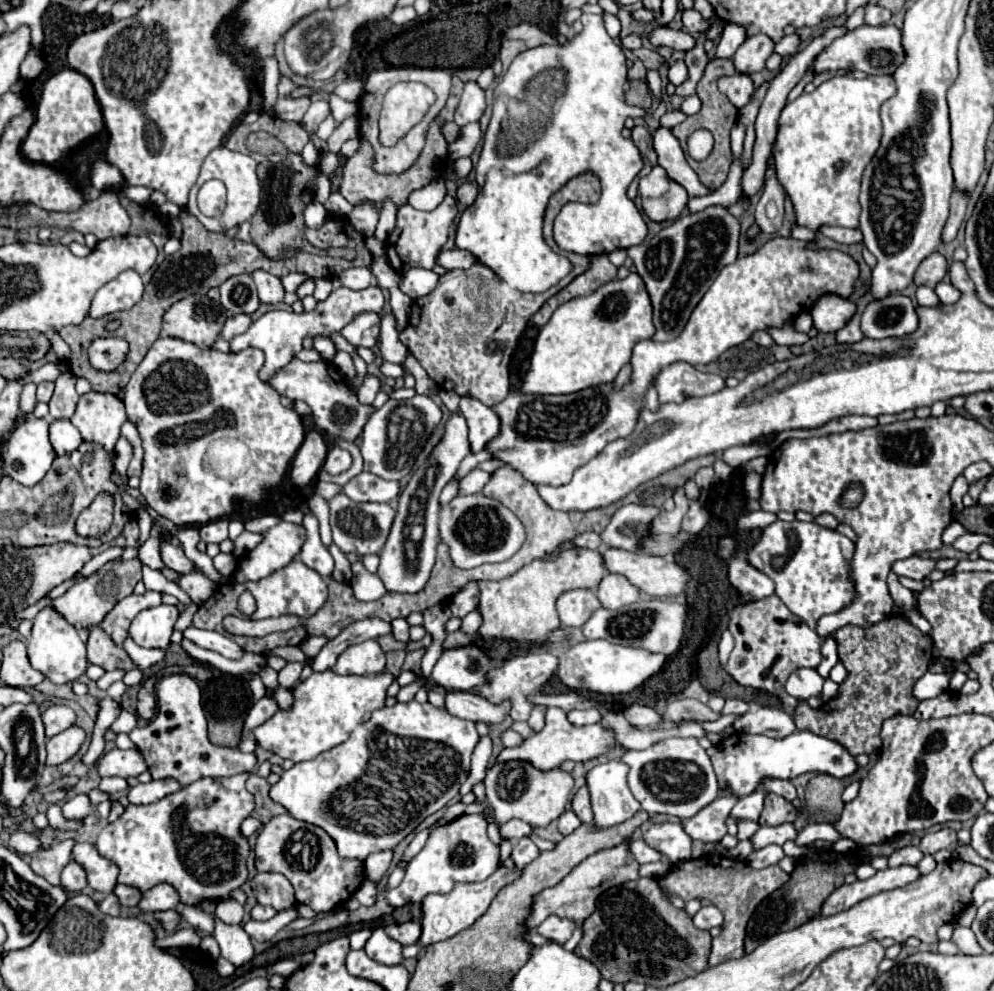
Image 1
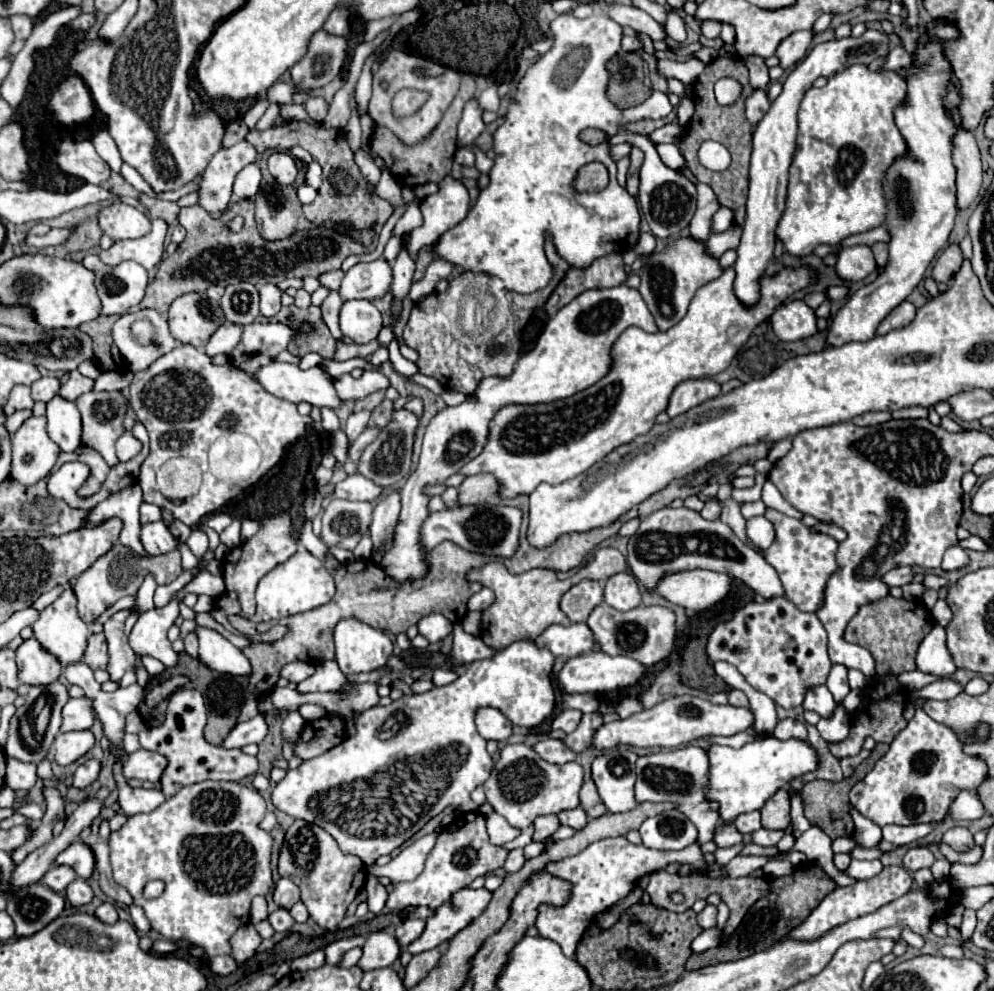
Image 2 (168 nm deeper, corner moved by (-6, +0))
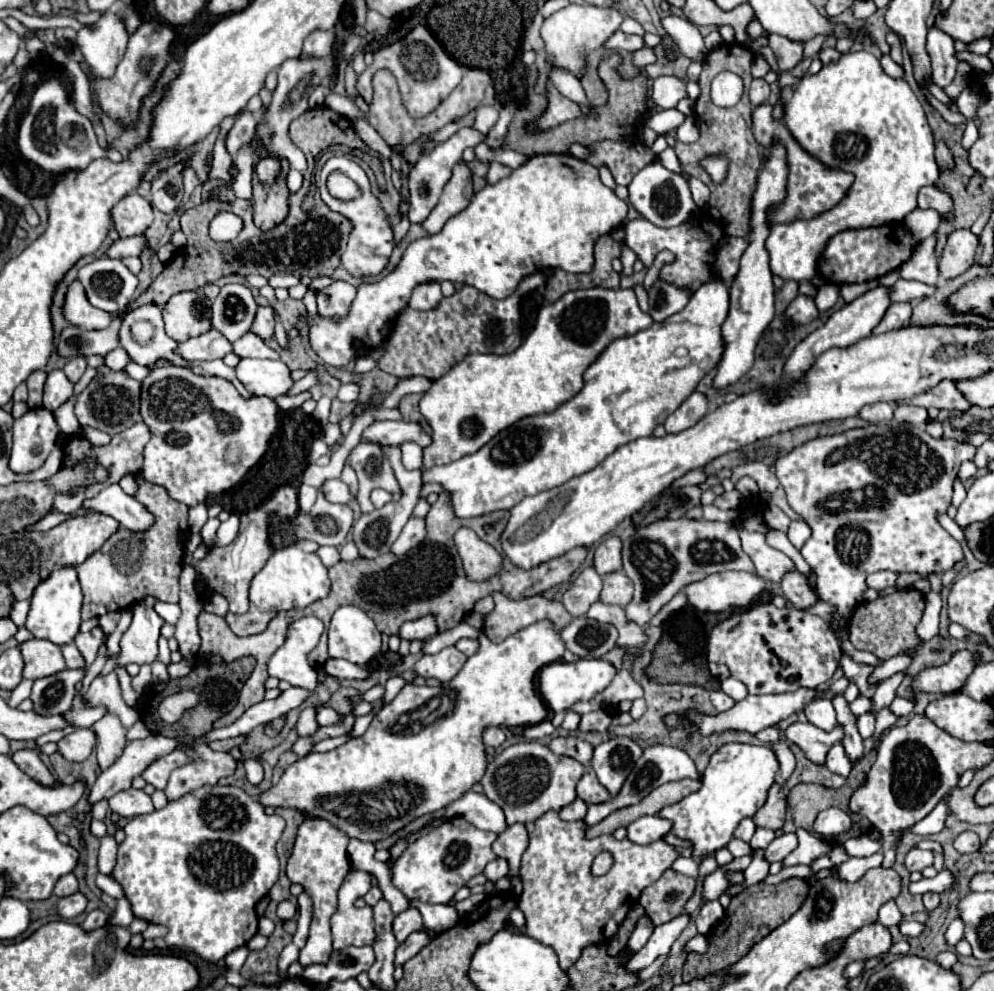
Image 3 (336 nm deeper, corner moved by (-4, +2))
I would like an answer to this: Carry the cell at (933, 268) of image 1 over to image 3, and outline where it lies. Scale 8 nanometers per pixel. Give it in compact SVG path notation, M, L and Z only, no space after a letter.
M969 230L951 232L939 258L939 274L945 280L951 280L969 270L975 264L977 246L977 236L973 236Z

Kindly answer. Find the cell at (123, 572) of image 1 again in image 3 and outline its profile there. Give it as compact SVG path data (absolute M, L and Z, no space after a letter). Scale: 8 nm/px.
M135 474L135 478L139 482L135 498L143 502L143 506L155 516L155 524L141 534L119 528L95 554L91 554L83 564L77 566L83 590L83 620L103 616L111 610L123 610L131 604L137 604L147 594L159 596L163 600L177 598L177 580L181 572L181 560L185 554L183 540L187 540L189 532L187 506L171 500L167 492L163 492L163 488L155 488L155 484L143 484L143 478L139 474Z

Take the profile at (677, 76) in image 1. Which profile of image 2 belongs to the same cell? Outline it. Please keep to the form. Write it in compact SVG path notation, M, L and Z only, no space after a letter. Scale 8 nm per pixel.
M671 10L667 15L665 29L669 37L679 43L684 43L687 38L685 24L675 10Z

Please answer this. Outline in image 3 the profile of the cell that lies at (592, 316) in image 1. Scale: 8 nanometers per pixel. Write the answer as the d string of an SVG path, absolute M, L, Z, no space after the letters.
M587 288L573 290L563 294L557 302L541 308L537 316L537 324L533 332L525 338L525 342L511 354L471 354L461 364L451 368L443 378L433 382L429 392L419 402L421 414L431 428L431 444L423 448L423 470L431 470L433 466L445 466L461 456L477 452L485 446L497 432L511 426L515 420L525 416L535 416L541 412L551 412L559 404L567 402L571 396L583 388L583 372L595 358L605 350L609 342L615 338L635 334L653 324L651 316L643 312L637 304L637 296L633 290L611 290L611 288Z

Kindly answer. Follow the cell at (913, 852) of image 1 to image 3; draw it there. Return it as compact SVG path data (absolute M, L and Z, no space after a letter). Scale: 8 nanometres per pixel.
M911 848L907 858L905 858L905 866L909 872L915 870L923 870L927 866L933 864L933 852L931 850L921 850L921 848Z

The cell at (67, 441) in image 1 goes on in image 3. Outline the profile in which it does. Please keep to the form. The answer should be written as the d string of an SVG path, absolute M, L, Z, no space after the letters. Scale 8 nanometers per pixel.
M63 370L49 372L47 388L43 394L43 408L55 412L61 404L65 404L73 396L73 384L67 380Z

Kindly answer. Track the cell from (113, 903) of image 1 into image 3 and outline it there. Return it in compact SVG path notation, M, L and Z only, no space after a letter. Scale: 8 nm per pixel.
M97 908L97 910L93 910L93 912L87 914L87 918L83 922L83 928L85 930L95 930L95 928L101 928L105 924L109 924L109 912Z

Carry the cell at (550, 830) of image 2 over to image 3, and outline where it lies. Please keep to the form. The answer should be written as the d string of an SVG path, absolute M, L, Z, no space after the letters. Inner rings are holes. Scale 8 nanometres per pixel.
M547 812L535 822L525 824L529 832L529 846L523 854L521 860L521 880L523 880L523 894L519 896L519 908L523 910L527 918L527 930L525 934L551 946L555 954L559 956L559 964L563 970L567 970L575 960L579 958L581 950L587 944L607 944L623 918L627 916L629 908L633 906L635 898L639 898L641 890L649 884L653 884L671 864L681 856L675 846L667 844L665 840L659 840L649 846L639 846L631 842L629 838L625 840L615 840L609 834L603 834L593 840L585 840L585 828L583 822L565 822L559 818L557 812ZM609 852L613 854L613 866L605 876L595 876L591 872L591 864L597 854Z

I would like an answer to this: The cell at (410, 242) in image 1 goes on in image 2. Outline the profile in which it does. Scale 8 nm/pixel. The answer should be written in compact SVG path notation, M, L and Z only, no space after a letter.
M445 176L439 182L439 190L421 202L421 212L425 222L411 232L411 242L407 244L411 258L417 256L421 246L433 246L443 232L455 228L467 216L469 192L457 178Z

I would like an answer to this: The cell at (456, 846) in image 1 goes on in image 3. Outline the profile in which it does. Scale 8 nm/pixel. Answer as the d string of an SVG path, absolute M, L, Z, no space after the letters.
M463 816L445 820L437 830L409 844L409 848L399 856L393 868L393 886L399 888L407 898L419 898L431 904L447 904L463 884L483 872L487 862L497 858L491 850L495 838L495 832L479 830Z

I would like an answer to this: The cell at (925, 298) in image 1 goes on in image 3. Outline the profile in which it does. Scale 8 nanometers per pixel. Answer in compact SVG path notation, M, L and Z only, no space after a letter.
M929 236L915 248L911 258L901 266L901 278L919 280L923 284L937 284L939 272L933 250L935 250L935 236Z

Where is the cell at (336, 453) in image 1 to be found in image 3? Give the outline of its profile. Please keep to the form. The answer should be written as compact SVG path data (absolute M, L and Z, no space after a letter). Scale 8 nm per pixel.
M377 420L371 426L367 426L363 430L363 436L369 442L379 442L379 444L387 444L387 446L399 446L403 442L417 442L419 446L427 446L431 442L431 436L425 434L419 424L411 424L405 420Z

